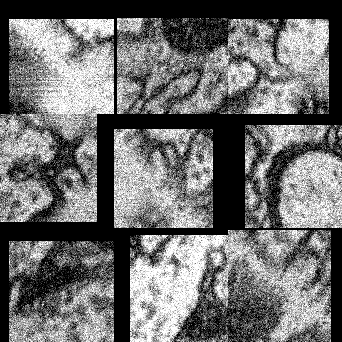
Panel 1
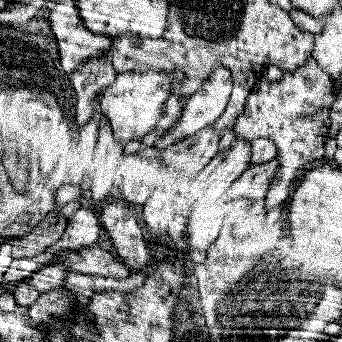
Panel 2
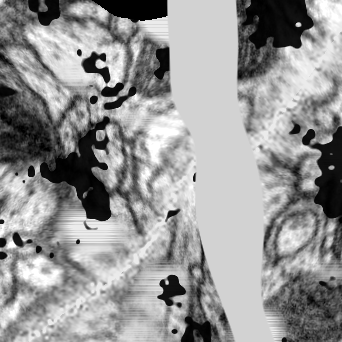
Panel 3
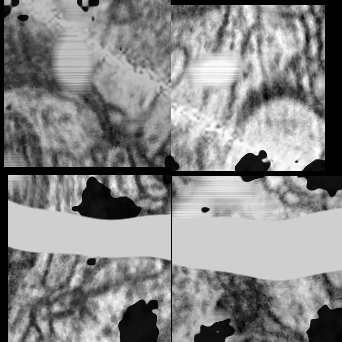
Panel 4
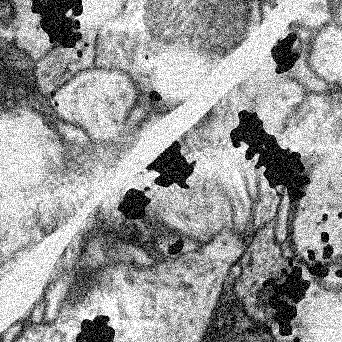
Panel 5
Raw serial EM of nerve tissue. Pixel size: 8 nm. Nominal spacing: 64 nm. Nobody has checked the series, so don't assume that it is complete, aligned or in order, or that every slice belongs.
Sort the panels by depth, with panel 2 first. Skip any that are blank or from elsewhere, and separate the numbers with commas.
2, 3, 1, 5, 4

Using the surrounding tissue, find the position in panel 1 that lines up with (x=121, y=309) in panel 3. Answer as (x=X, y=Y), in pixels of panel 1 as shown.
(x=103, y=287)

